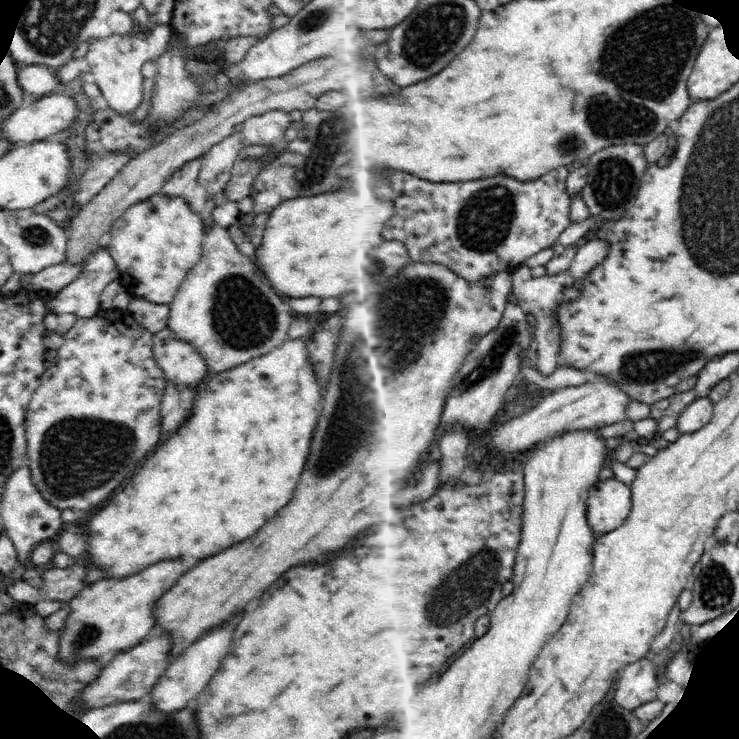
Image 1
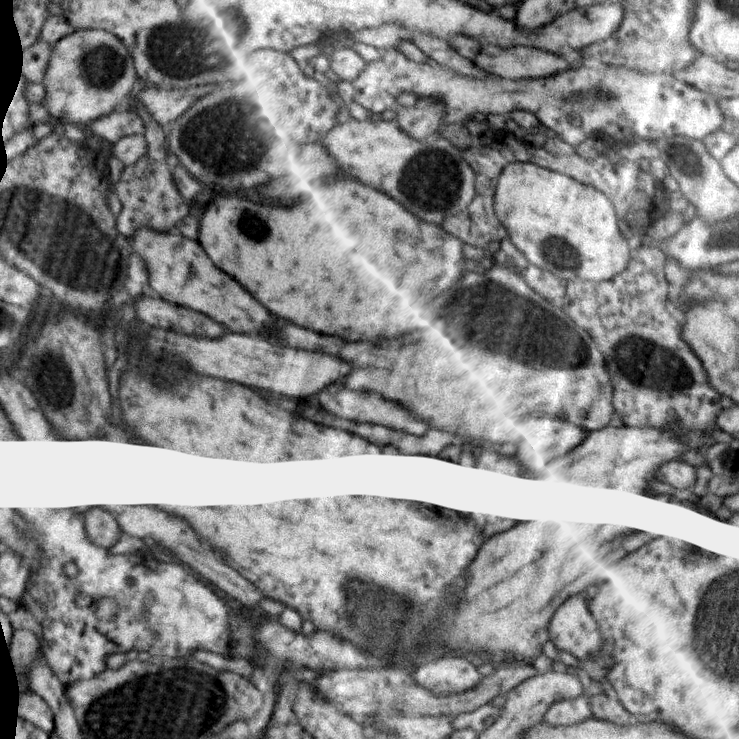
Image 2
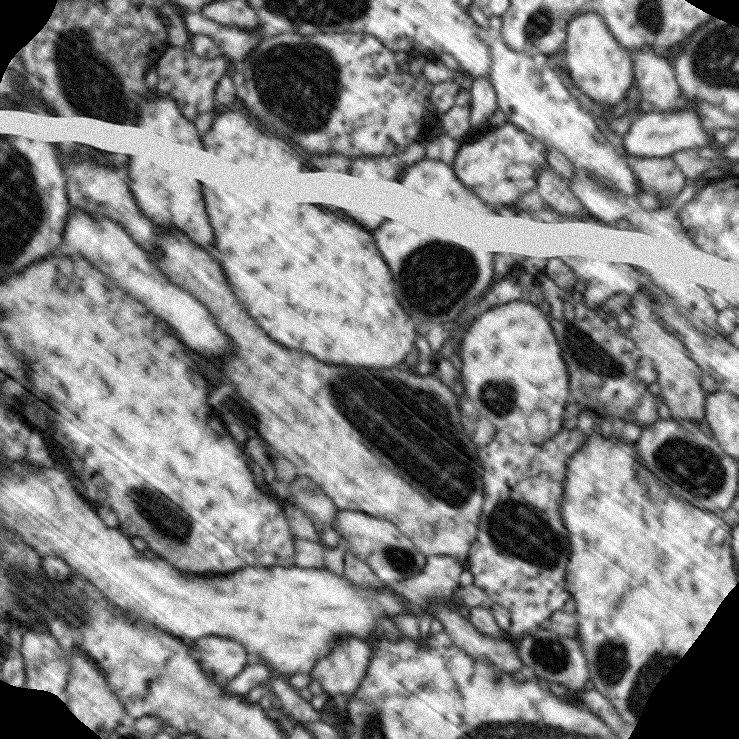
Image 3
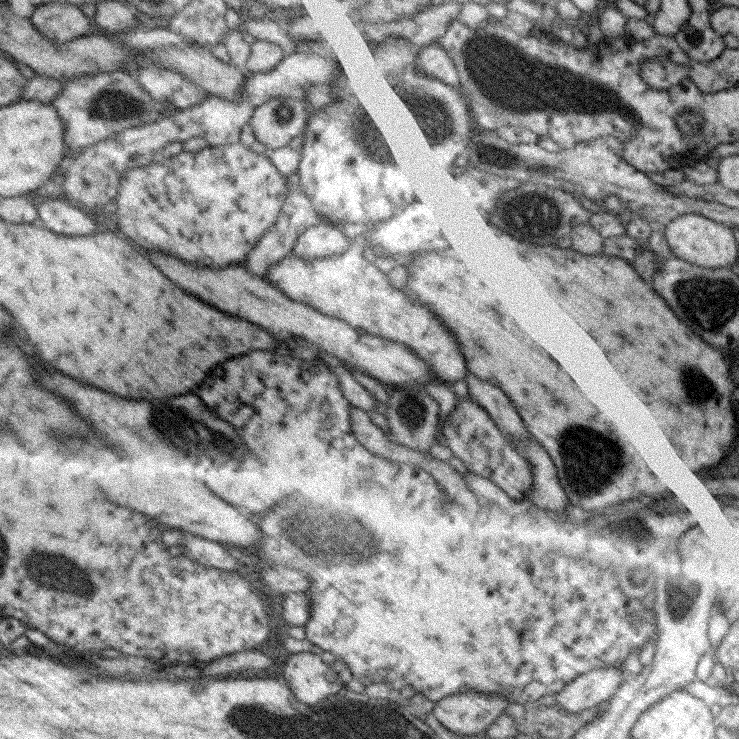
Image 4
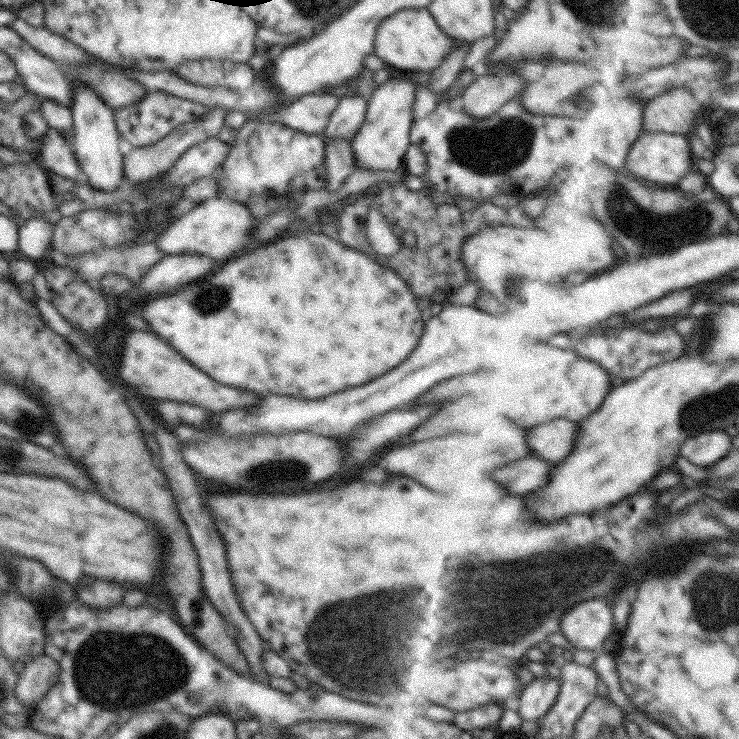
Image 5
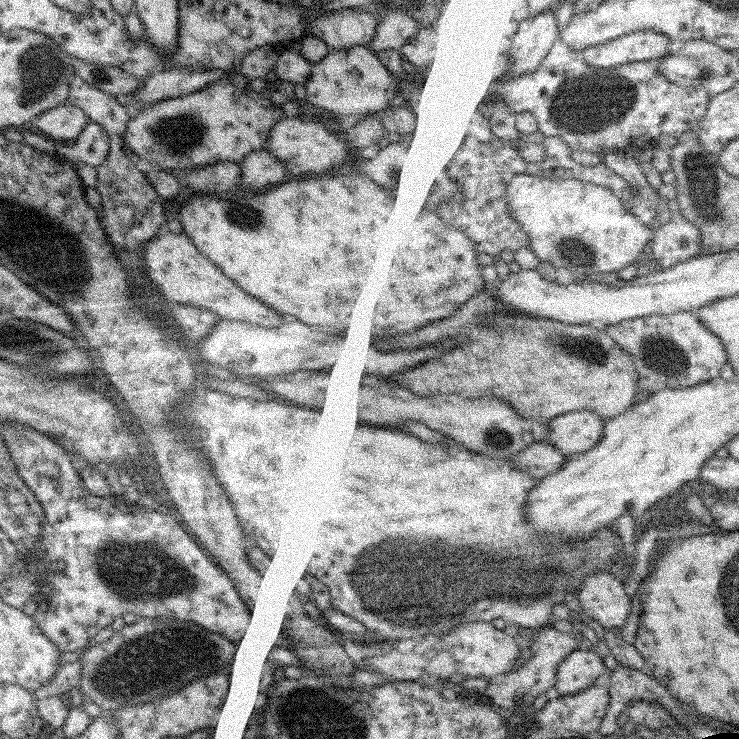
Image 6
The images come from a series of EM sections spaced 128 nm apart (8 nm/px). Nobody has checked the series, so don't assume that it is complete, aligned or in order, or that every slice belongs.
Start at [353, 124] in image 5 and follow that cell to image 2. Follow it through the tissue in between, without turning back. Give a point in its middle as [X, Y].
[521, 63]

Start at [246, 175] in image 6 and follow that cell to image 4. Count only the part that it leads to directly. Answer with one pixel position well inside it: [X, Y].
[323, 240]

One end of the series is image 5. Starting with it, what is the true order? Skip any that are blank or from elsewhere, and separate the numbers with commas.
5, 6, 2, 3, 1, 4

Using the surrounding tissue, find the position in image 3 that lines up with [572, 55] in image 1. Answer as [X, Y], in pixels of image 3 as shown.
[675, 613]

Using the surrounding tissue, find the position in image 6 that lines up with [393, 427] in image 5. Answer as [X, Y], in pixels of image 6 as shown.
[456, 373]

